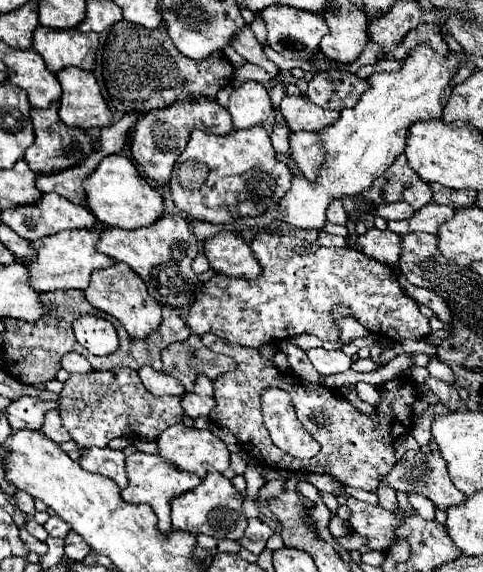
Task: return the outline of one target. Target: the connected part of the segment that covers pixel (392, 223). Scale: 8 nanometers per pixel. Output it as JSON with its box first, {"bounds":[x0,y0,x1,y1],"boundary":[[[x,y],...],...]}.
{"bounds":[387,202,453,234],"boundary":[[[429,202],[425,208],[415,212],[409,220],[389,220],[387,228],[395,234],[409,234],[409,232],[429,232],[437,234],[437,228],[441,222],[453,218],[451,206]]]}

